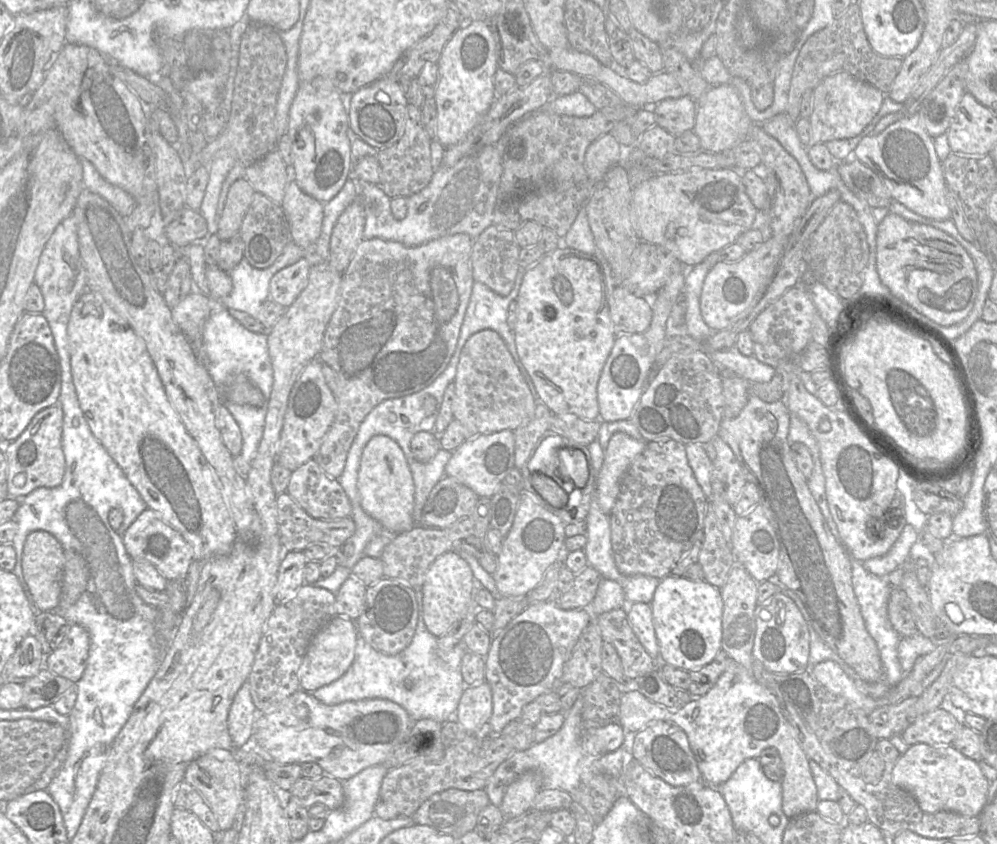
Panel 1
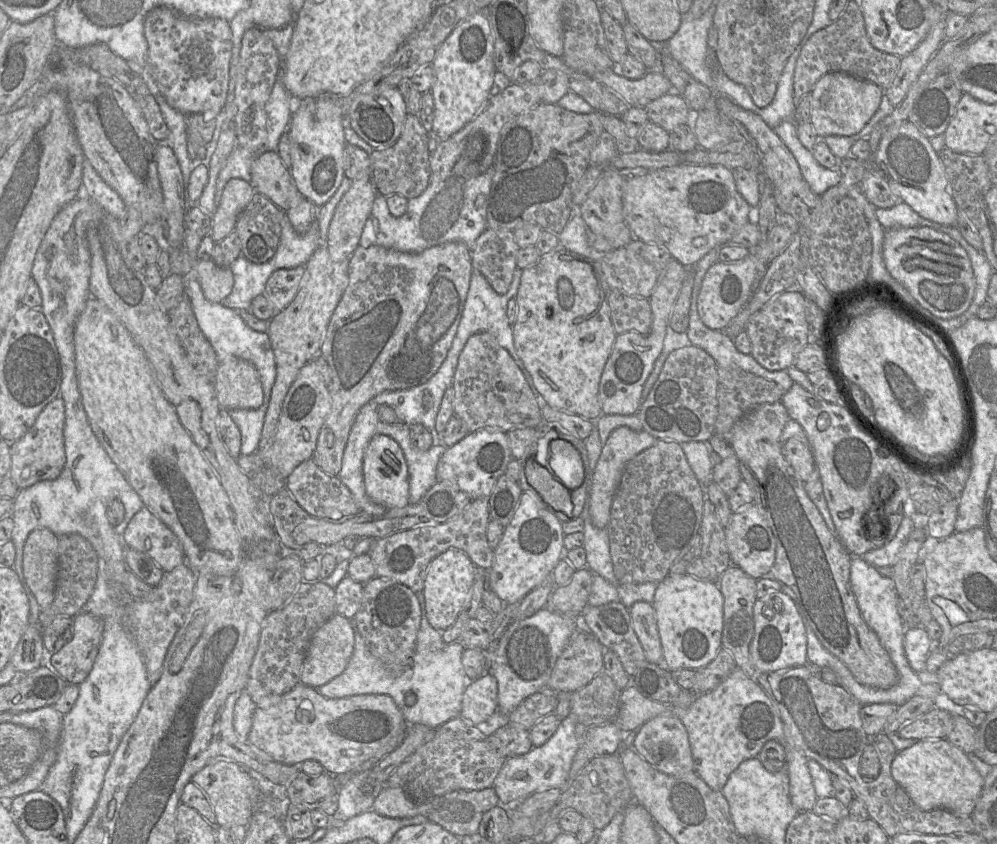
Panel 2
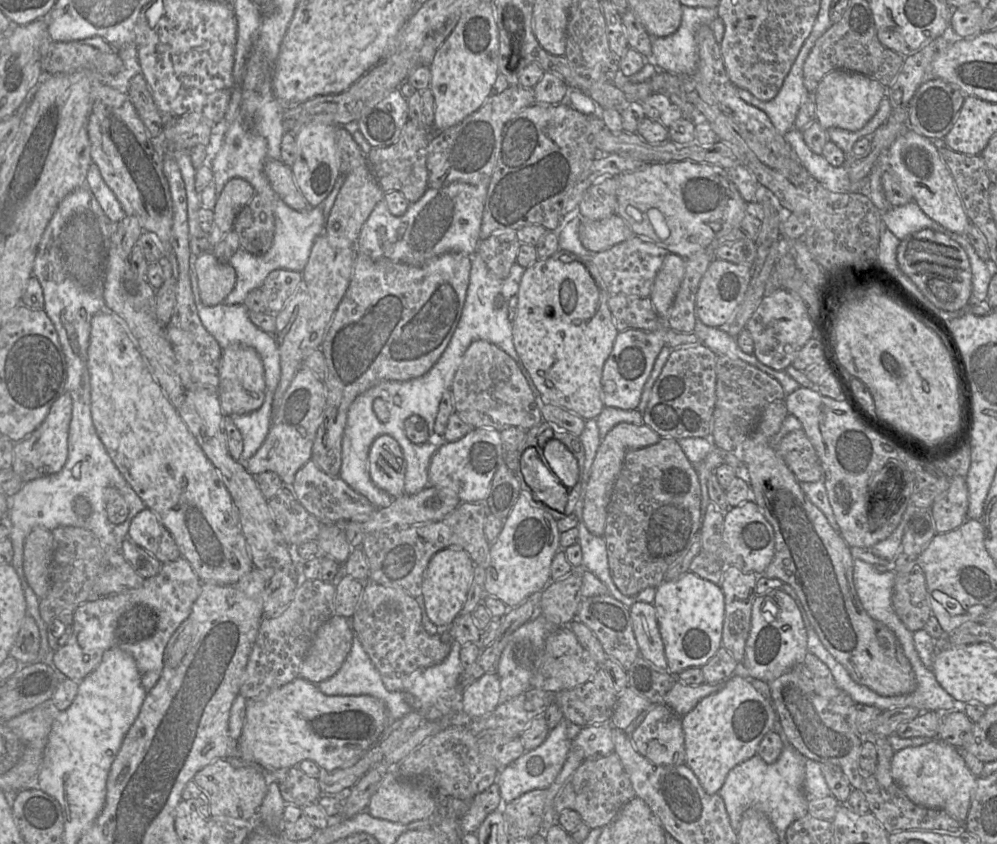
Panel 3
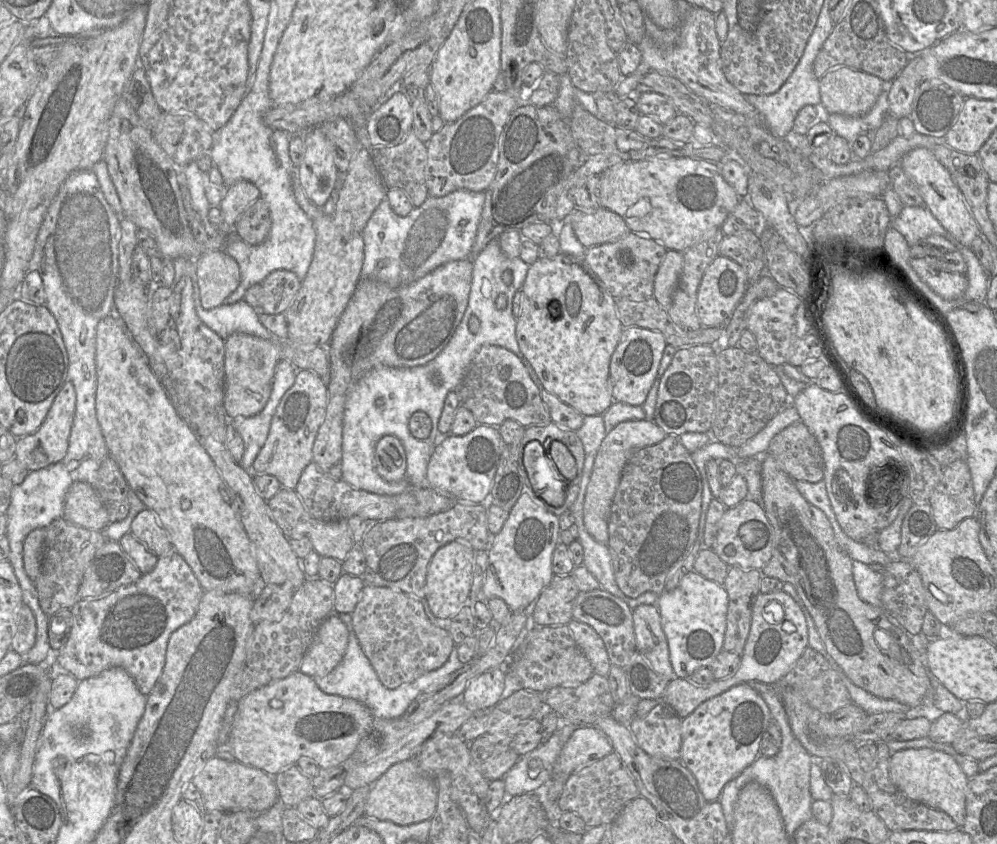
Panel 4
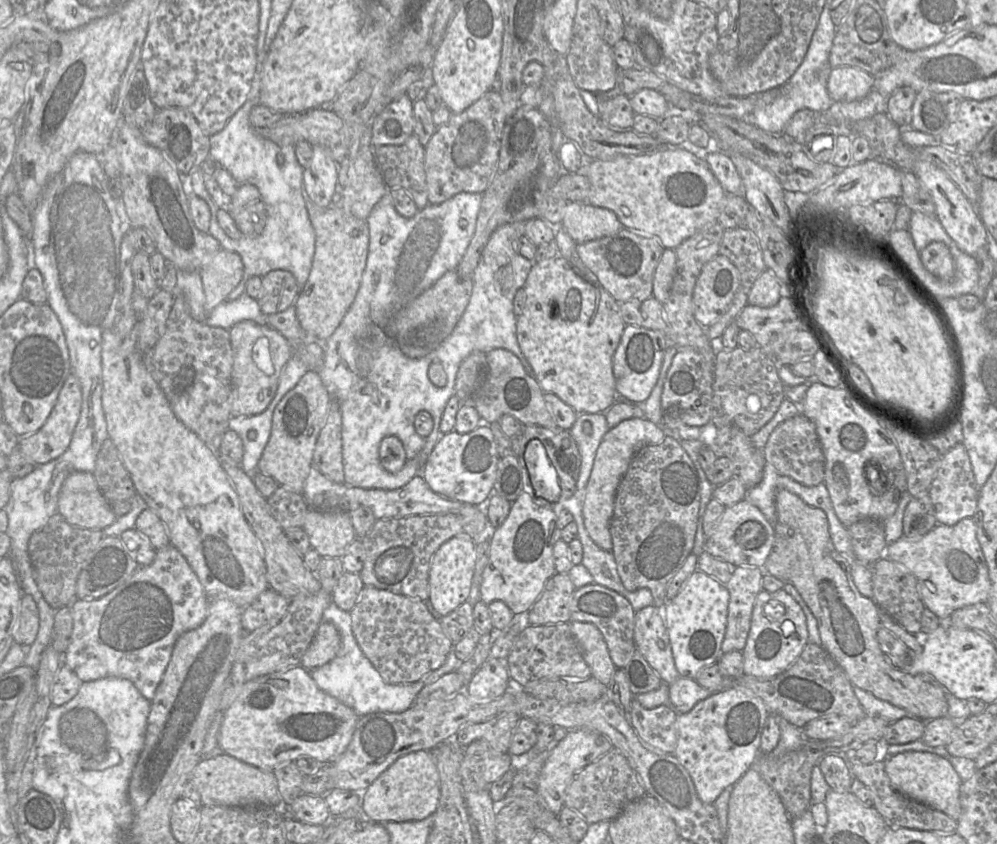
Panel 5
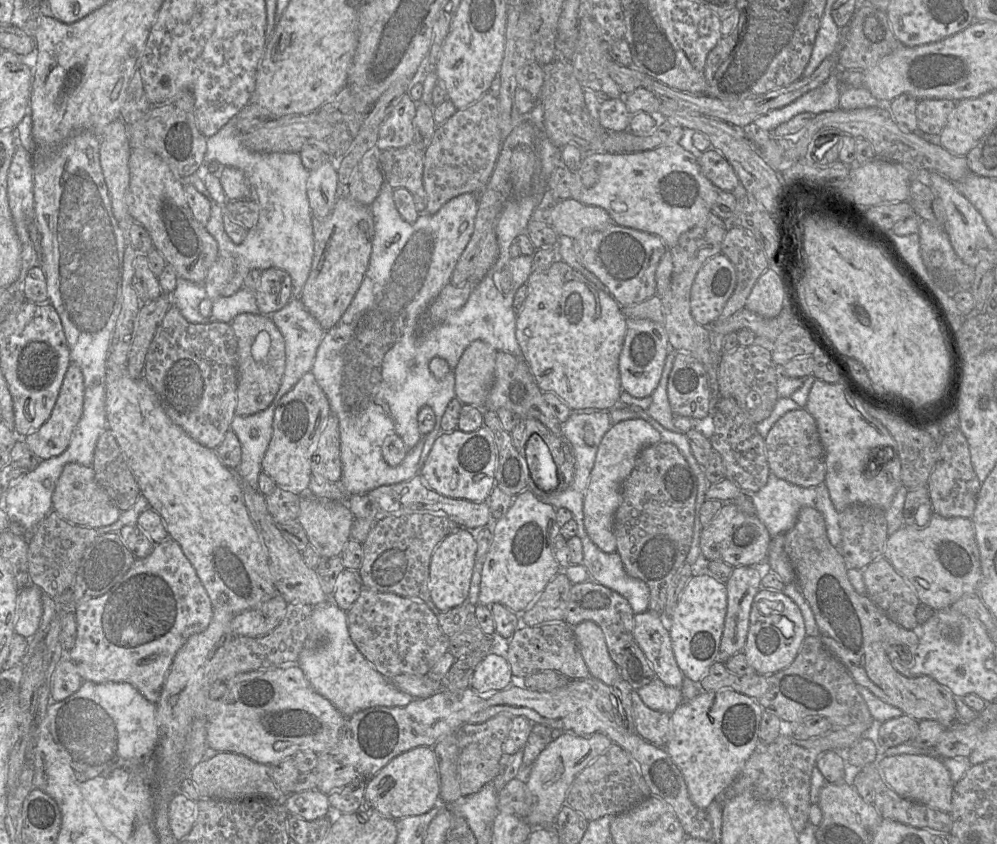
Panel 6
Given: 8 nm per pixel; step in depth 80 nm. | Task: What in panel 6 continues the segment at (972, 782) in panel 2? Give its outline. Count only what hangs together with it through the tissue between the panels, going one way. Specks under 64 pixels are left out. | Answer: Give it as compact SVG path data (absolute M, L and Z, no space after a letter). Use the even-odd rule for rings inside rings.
M900 754L885 757L879 764L885 782L901 797L950 813L954 784L943 763L931 756Z

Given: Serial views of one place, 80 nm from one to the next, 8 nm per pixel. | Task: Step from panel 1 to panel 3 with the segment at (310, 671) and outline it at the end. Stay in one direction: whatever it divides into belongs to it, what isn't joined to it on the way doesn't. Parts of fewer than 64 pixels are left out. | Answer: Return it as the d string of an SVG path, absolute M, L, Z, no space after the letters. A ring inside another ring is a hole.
M333 614L317 630L299 676L316 685L332 677L344 663L352 642L352 620Z

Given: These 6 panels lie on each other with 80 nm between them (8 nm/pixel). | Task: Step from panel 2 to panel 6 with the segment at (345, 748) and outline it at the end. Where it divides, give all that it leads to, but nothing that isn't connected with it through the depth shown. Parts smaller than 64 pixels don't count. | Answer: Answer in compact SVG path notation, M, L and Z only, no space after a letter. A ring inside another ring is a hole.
M298 664L239 673L232 677L219 708L209 718L207 744L218 752L243 755L271 765L293 758L301 751L320 754L334 747L344 726L344 717L326 698L317 693Z

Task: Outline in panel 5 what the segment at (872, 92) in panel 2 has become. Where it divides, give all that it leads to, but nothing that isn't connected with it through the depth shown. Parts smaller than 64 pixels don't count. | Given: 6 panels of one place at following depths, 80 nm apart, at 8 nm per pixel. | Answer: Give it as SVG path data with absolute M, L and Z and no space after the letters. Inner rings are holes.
M852 66L833 68L827 79L827 91L833 101L854 101L871 90L874 76Z

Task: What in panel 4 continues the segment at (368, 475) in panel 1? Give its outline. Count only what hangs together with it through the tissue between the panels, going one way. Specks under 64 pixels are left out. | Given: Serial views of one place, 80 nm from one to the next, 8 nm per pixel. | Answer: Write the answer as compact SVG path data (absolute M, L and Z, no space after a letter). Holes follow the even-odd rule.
M385 435L375 446L375 469L388 482L398 482L406 477L406 454L401 441Z

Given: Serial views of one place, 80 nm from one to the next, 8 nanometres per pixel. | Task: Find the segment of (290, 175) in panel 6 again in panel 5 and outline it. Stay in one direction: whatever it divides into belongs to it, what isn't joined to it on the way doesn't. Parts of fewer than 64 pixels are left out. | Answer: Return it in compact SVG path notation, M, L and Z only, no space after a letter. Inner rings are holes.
M257 62L251 84L251 91L243 106L230 118L226 126L210 138L209 156L226 169L238 182L255 185L260 192L260 200L266 206L267 219L262 233L256 237L242 236L230 238L217 220L219 207L205 187L205 175L200 167L188 174L192 178L193 193L209 206L211 217L208 233L217 239L223 250L240 255L243 262L243 277L228 295L228 301L237 299L245 291L247 280L252 276L264 276L272 270L287 270L293 274L301 290L309 277L315 253L315 232L309 219L303 198L303 171L295 155L295 145L278 146L263 137L249 121L252 108L259 104L264 63Z

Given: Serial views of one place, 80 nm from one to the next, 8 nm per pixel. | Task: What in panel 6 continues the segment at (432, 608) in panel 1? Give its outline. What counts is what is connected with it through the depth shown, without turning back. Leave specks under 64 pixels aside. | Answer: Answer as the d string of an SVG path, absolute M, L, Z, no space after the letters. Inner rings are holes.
M463 527L445 537L434 550L430 561L429 590L431 600L440 612L446 612L468 601L476 551L475 532Z

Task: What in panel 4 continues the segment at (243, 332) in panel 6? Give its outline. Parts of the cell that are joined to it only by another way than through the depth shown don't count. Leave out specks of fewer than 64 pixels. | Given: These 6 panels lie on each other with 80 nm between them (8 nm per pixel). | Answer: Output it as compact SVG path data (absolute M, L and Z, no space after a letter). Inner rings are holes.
M241 332L233 333L225 339L223 408L229 421L236 416L255 416L264 409L272 392L275 367L281 359L287 359L297 369L313 371L327 382L329 375L328 347L293 343L289 340L271 342Z

